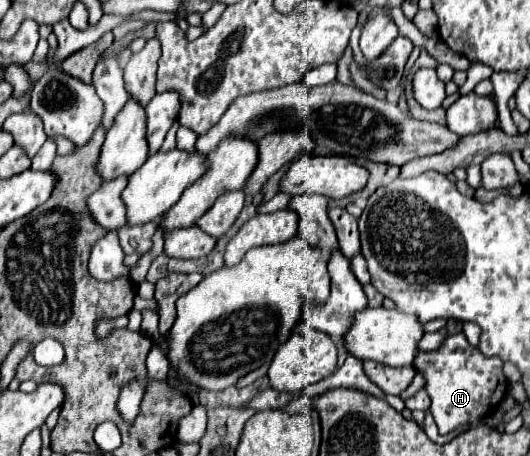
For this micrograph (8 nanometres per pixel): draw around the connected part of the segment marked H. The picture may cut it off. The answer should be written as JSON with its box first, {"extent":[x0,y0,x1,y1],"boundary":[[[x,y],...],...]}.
{"extent":[415,333,507,435],"boundary":[[[463,333],[449,335],[443,345],[431,353],[419,353],[415,367],[427,379],[427,393],[431,397],[431,413],[441,435],[453,433],[463,423],[475,423],[495,411],[507,395],[507,377],[503,375],[503,361],[485,357],[465,339]]]}

